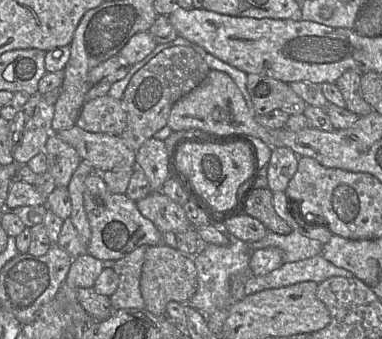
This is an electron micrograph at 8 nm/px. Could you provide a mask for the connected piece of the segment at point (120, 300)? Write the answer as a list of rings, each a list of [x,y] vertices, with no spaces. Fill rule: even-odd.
[[[139,246],[117,261],[103,261],[104,268],[111,267],[119,276],[118,287],[109,297],[114,311],[145,309],[140,290],[140,279],[144,255],[148,247],[150,246]]]

